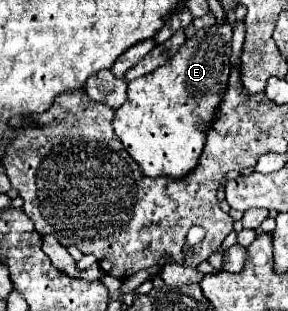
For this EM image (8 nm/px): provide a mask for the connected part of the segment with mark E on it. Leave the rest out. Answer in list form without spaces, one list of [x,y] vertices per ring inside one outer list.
[[[226,23],[208,27],[204,31],[196,31],[194,37],[188,39],[172,59],[168,59],[166,65],[128,83],[128,101],[114,115],[114,131],[144,175],[184,179],[196,169],[198,159],[204,151],[206,133],[208,129],[214,127],[218,107],[224,99],[224,93],[228,91],[230,53],[232,53],[230,41],[232,41],[232,29]]]

